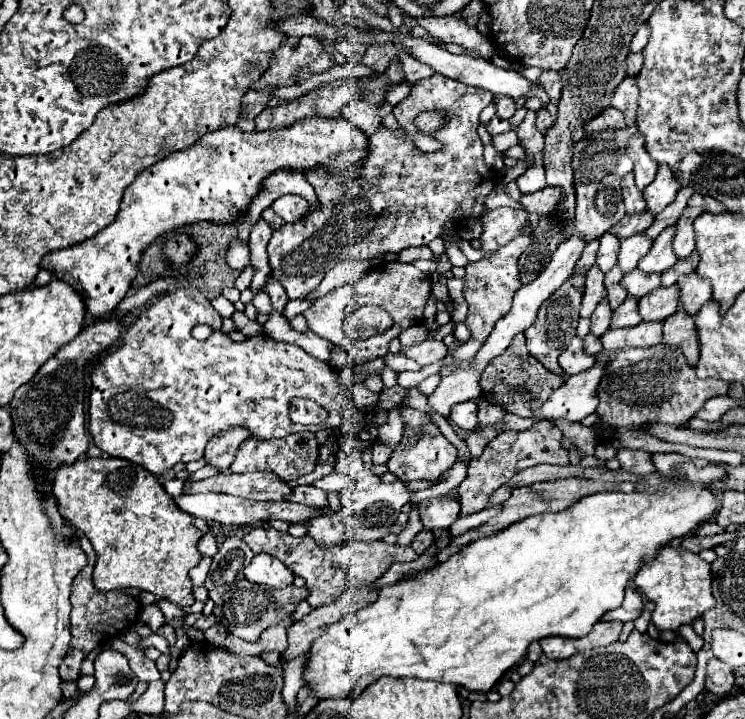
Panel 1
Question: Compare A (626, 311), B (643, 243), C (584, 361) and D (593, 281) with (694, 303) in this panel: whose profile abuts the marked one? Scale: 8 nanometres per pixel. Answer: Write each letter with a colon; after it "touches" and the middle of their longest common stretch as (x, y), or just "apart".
A: apart
B: apart
C: apart
D: apart

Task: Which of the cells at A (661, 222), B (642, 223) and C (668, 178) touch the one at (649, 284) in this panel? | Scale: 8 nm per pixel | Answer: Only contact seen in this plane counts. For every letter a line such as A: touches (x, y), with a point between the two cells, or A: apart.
A: apart
B: apart
C: apart

